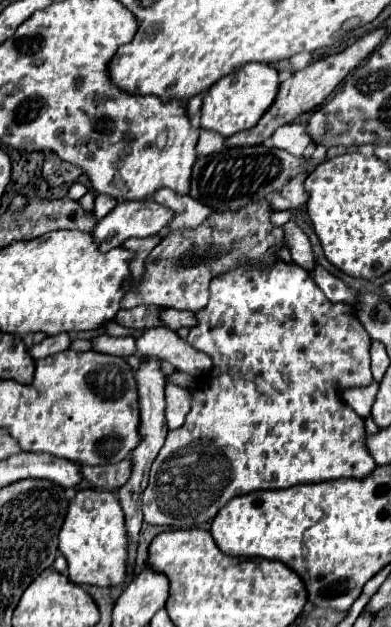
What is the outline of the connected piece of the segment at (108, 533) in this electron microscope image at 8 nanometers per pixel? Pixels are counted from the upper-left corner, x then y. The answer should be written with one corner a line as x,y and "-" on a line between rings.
95,488
79,490
69,502
67,516
59,532
59,550
67,558
69,580
75,584
95,584
103,588
121,584
125,580
125,548
127,534
117,496

